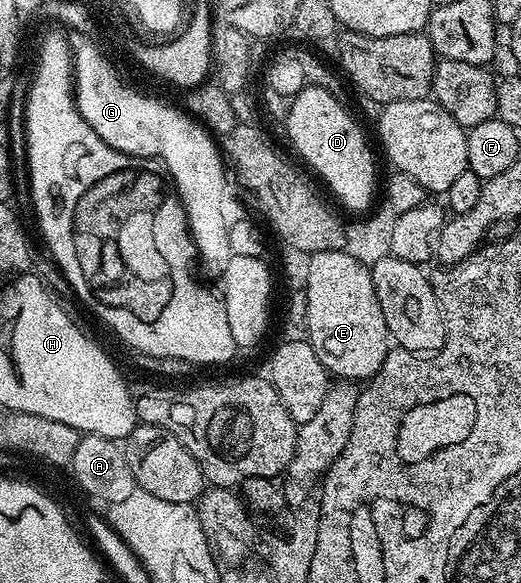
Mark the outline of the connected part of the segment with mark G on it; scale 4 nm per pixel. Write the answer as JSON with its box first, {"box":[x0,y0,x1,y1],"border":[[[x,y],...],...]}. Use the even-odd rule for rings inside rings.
{"box":[71,38,245,276],"border":[[[75,38],[71,47],[76,108],[105,144],[135,158],[150,158],[162,163],[179,191],[201,270],[203,266],[205,273],[220,276],[232,255],[230,233],[233,224],[245,217],[245,210],[231,187],[232,179],[224,155],[221,150],[219,155],[215,147],[216,139],[182,109],[174,110],[139,90],[130,90],[119,79],[117,70],[107,70],[107,66],[103,66],[103,58],[95,54],[95,46],[87,42],[88,38]]]}

